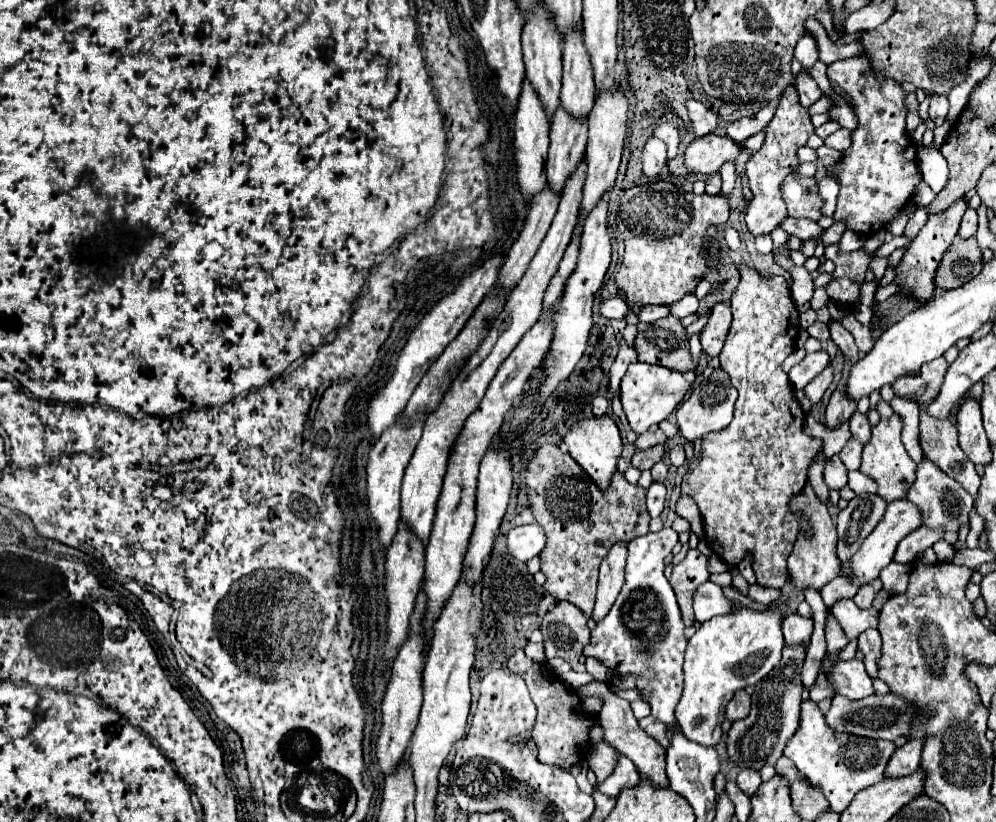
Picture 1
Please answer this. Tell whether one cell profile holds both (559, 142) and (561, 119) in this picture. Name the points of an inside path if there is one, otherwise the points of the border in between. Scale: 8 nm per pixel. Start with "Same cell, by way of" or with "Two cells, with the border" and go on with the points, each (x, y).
Same cell, by way of (560, 131)

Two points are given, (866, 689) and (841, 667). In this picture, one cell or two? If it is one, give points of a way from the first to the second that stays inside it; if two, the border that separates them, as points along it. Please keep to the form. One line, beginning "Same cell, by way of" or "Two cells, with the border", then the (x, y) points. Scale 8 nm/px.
Same cell, by way of (855, 677)

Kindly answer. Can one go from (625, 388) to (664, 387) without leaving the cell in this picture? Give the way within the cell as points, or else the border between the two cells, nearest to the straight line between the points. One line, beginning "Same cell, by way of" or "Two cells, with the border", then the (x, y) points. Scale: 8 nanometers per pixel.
Same cell, by way of (643, 386)

